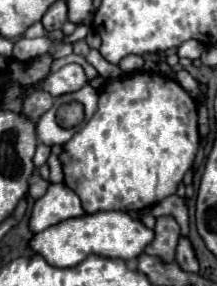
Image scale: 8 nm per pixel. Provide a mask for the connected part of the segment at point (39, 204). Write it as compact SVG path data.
M55 183L49 185L47 193L35 201L29 217L29 229L39 233L63 219L79 215L85 215L79 197L67 185Z

